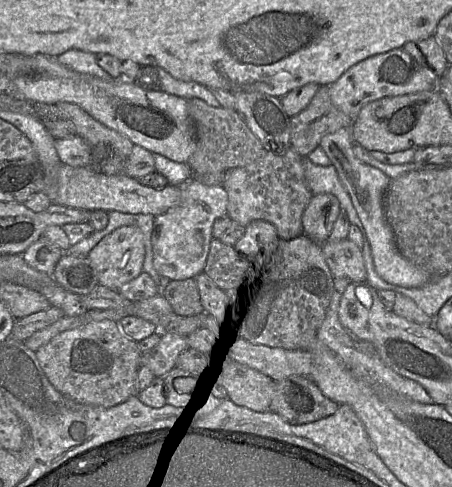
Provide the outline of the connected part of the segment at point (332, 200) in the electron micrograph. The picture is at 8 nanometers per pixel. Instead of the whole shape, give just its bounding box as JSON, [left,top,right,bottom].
[302,195,340,243]

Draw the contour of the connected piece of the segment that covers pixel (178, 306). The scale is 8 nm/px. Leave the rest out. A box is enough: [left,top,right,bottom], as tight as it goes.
[159,279,203,317]

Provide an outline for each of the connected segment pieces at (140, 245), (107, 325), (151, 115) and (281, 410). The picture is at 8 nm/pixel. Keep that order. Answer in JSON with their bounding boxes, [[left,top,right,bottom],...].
[[87,226,145,290],[36,320,142,407],[11,54,196,163],[270,375,339,424]]

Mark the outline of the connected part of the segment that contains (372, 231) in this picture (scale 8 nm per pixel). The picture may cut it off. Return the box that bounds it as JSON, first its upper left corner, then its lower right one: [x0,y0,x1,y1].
[319,128,433,288]

